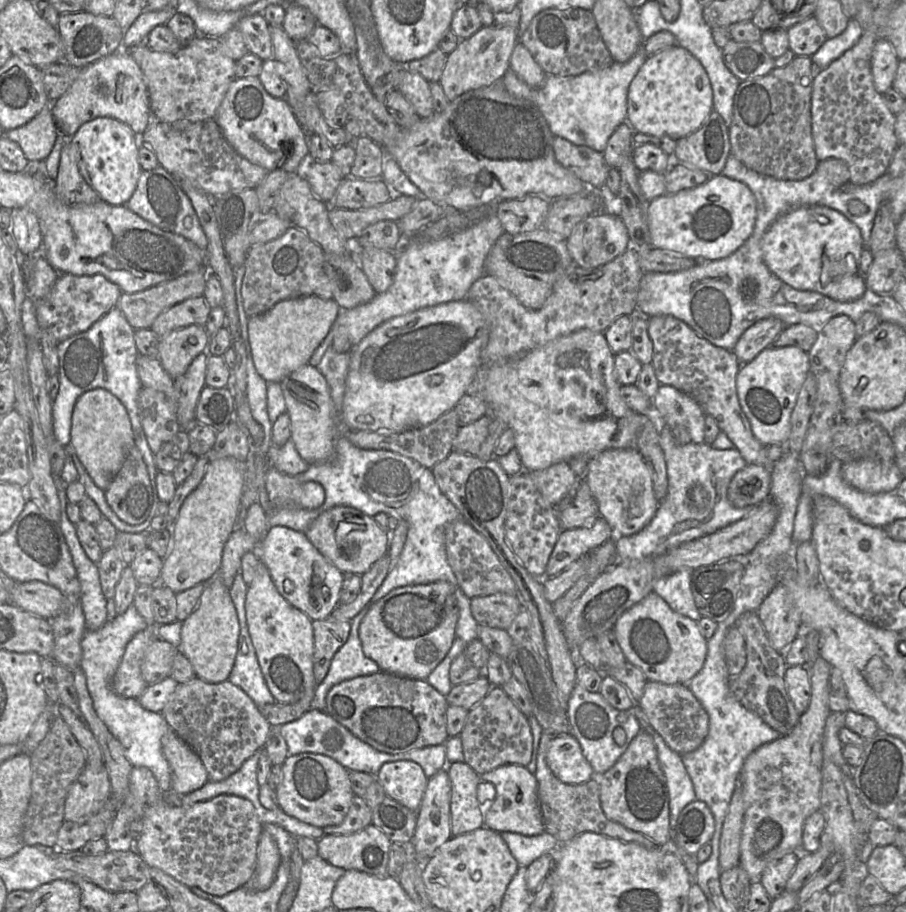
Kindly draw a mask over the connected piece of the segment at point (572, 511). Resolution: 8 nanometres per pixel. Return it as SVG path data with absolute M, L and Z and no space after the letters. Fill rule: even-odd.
M580 480L572 504L563 510L557 509L557 515L562 530L588 526L600 517L597 502L584 480Z

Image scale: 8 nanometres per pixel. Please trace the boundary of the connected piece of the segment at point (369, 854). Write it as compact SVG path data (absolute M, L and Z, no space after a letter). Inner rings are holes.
M372 823L348 835L324 835L317 843L318 855L333 866L344 870L358 870L377 877L388 875L387 866L392 842Z

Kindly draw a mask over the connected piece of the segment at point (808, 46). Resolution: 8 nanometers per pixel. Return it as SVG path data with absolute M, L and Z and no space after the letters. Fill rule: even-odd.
M813 16L787 29L789 49L796 56L811 57L828 39L824 29Z

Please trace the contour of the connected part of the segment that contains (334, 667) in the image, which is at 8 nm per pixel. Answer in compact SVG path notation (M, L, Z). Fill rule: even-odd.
M373 600L368 603L367 607L364 607L350 621L349 637L333 656L327 675L321 683L316 685L311 708L323 710L326 695L334 685L358 676L371 675L380 671L378 664L363 653L359 637L360 624L373 605Z

